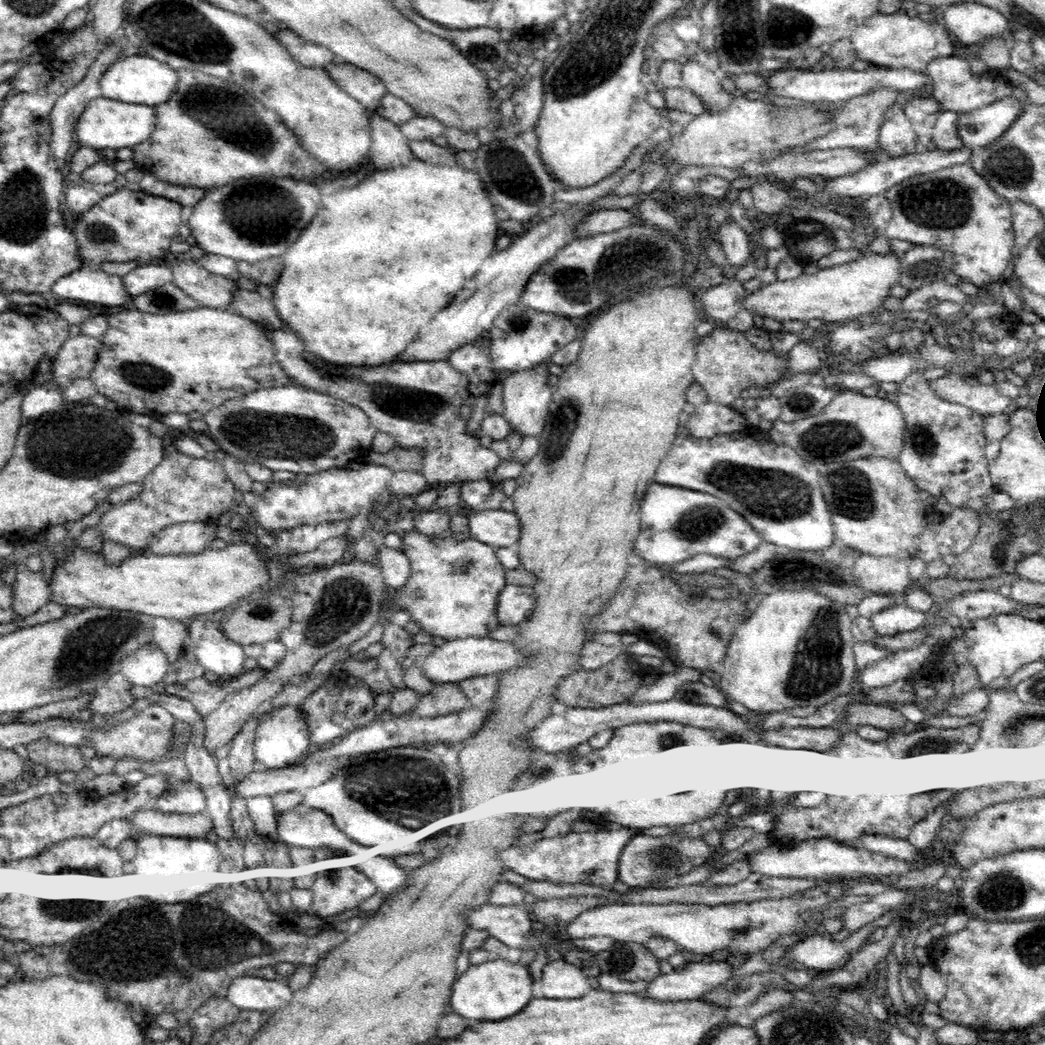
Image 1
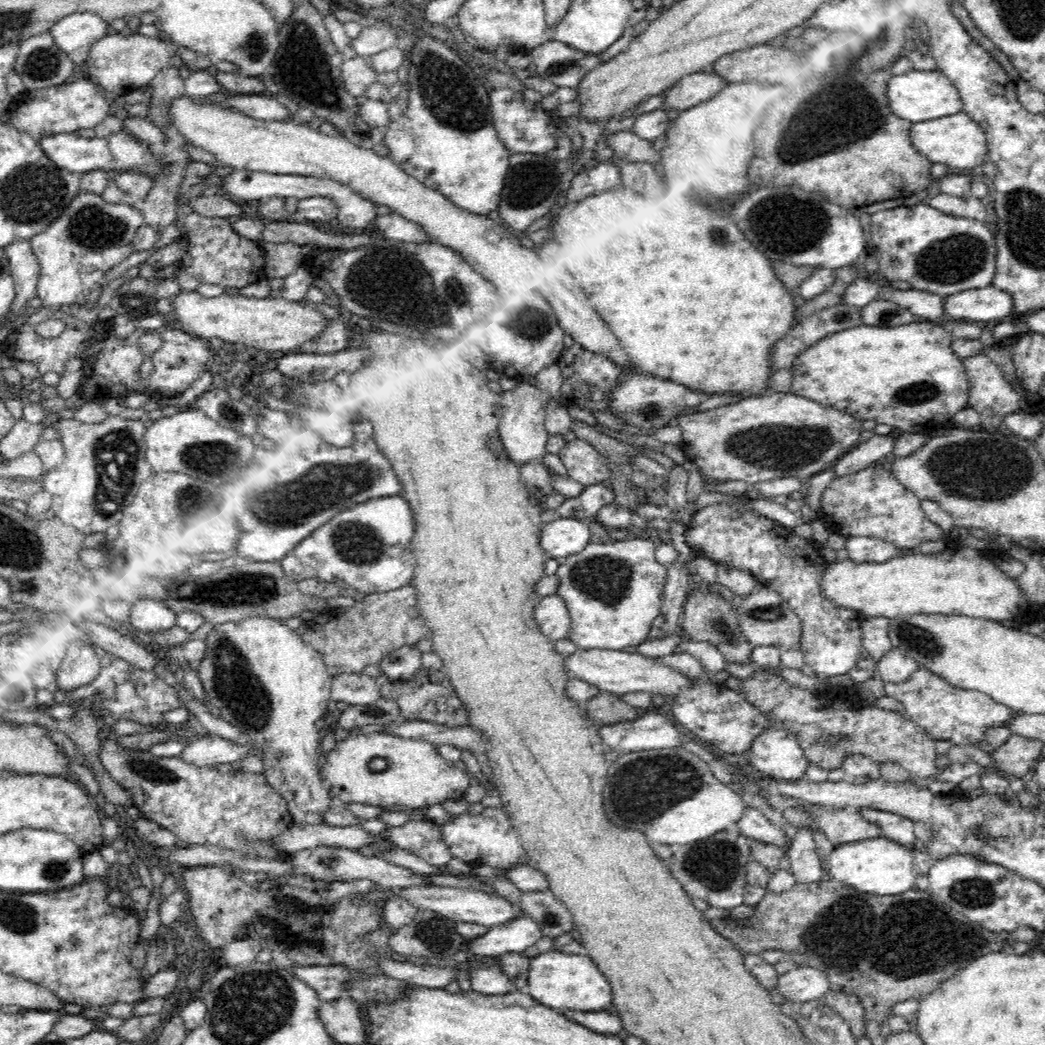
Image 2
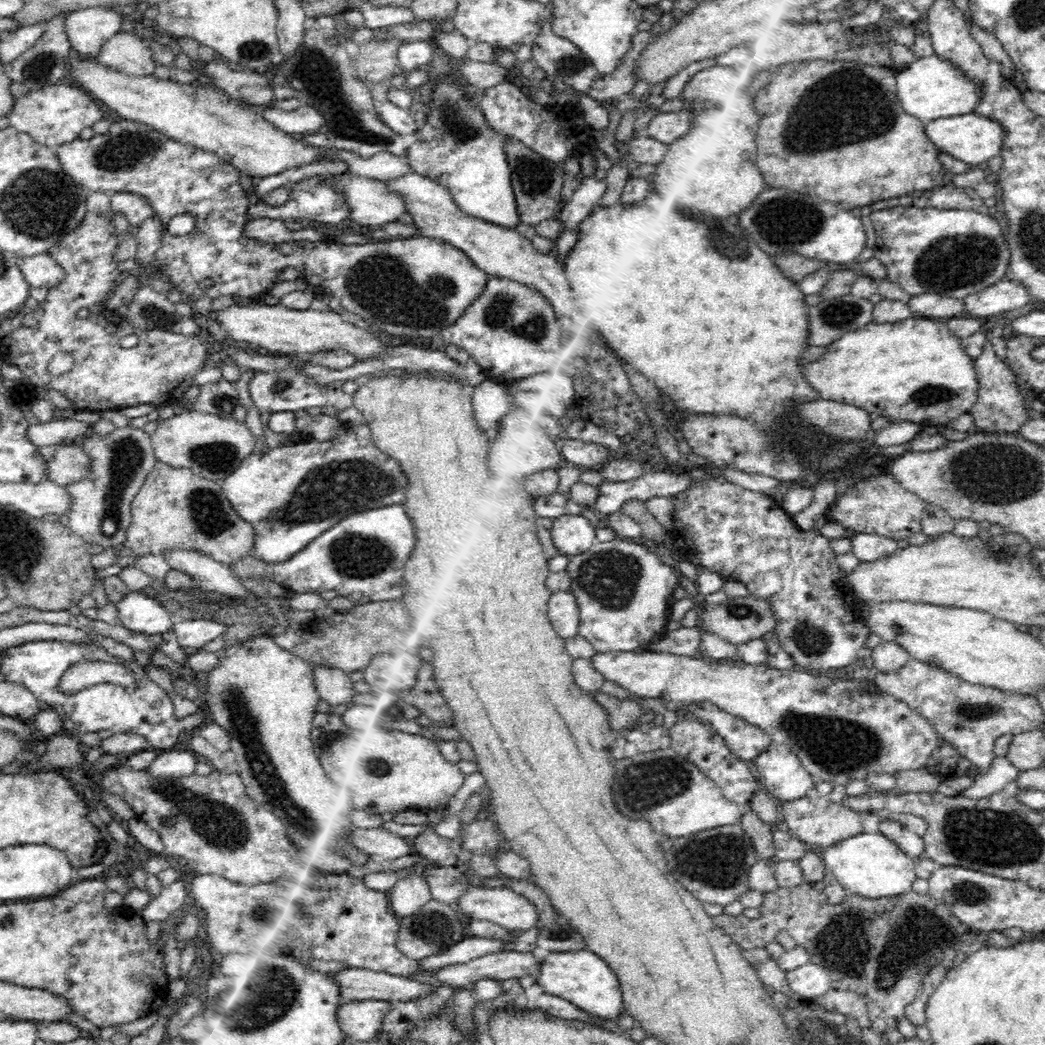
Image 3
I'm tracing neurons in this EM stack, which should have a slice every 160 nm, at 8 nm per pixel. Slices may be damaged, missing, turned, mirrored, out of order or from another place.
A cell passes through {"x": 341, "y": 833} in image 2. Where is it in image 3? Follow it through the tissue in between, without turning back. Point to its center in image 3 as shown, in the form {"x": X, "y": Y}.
{"x": 379, "y": 843}

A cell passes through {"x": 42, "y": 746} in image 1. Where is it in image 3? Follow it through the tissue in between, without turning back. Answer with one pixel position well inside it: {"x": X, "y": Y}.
{"x": 1029, "y": 751}

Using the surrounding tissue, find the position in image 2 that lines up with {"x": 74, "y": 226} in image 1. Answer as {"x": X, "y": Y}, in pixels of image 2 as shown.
{"x": 972, "y": 244}

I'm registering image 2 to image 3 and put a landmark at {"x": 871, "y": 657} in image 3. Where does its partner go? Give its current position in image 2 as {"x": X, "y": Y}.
{"x": 873, "y": 658}

